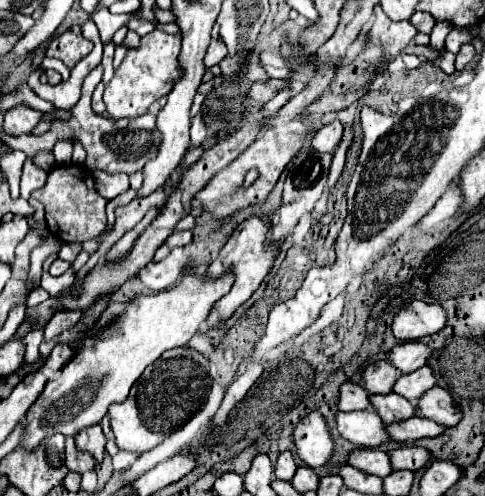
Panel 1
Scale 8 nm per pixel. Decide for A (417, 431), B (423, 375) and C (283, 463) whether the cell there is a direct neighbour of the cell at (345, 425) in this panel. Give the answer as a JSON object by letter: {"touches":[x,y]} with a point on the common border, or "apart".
{"A":{"touches":[389,433]},"B":"apart","C":"apart"}

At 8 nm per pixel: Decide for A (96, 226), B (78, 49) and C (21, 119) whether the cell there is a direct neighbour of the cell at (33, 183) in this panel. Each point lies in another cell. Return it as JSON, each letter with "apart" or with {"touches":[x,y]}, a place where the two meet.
{"A":{"touches":[41,187]},"B":"apart","C":"apart"}

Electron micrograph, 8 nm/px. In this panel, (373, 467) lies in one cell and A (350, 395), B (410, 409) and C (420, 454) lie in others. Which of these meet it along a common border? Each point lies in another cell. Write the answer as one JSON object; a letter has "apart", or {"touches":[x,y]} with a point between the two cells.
{"A":"apart","B":"apart","C":{"touches":[390,462]}}

